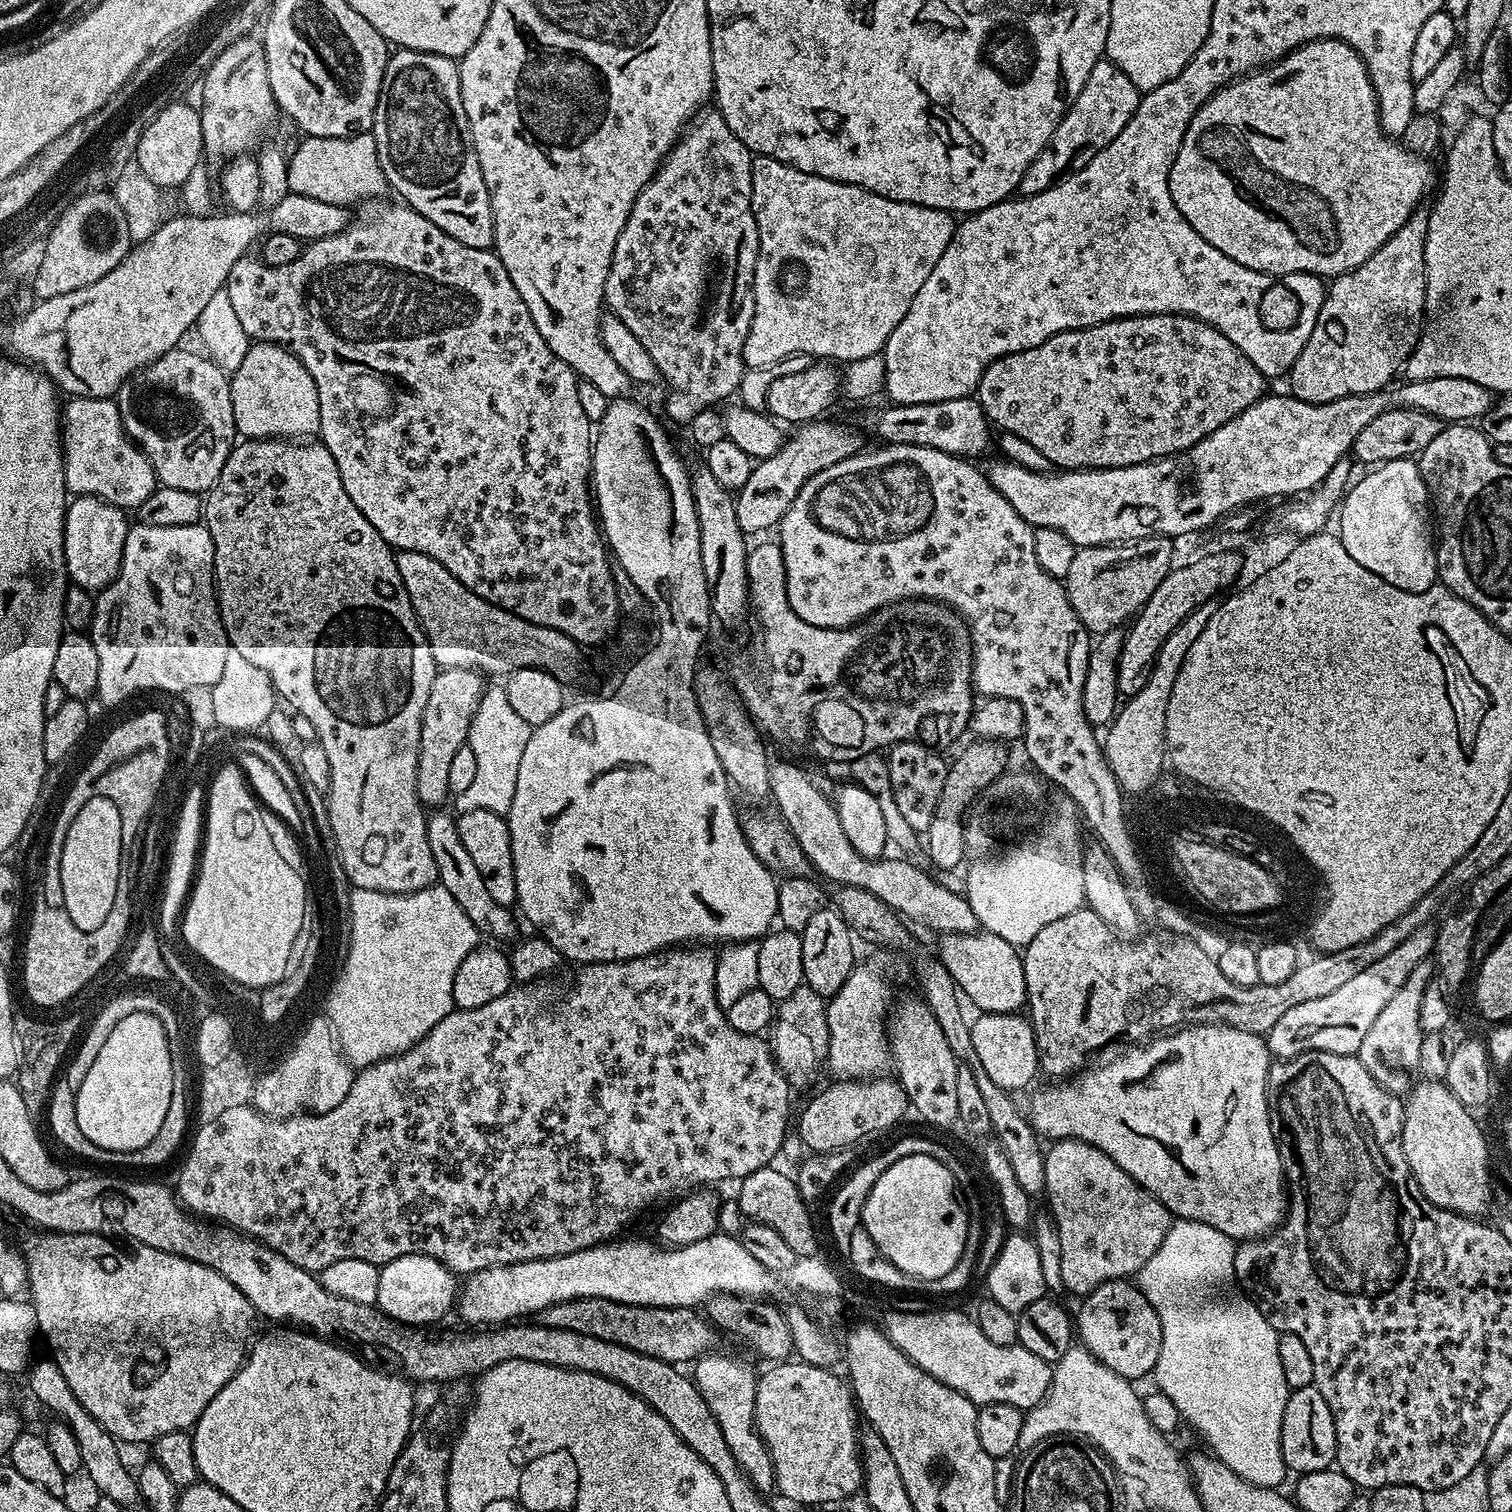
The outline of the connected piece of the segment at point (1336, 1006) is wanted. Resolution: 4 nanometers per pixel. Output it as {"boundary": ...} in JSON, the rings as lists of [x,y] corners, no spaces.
{"boundary":[[[1431,923],[1423,924],[1418,930],[1414,930],[1414,934],[1410,934],[1410,938],[1394,946],[1394,950],[1386,954],[1386,958],[1378,958],[1374,966],[1366,966],[1366,970],[1362,970],[1362,974],[1356,975],[1351,982],[1345,982],[1343,986],[1338,986],[1338,990],[1325,994],[1322,998],[1314,998],[1314,1002],[1302,1002],[1302,1006],[1286,1010],[1286,1014],[1282,1014],[1282,1018],[1278,1018],[1278,1022],[1274,1022],[1274,1026],[1266,1034],[1269,1053],[1276,1058],[1297,1056],[1303,1052],[1333,1052],[1347,1056],[1359,1053],[1362,1038],[1366,1038],[1374,1018],[1378,1018],[1378,1014],[1382,1014],[1382,1009],[1386,1007],[1386,1002],[1390,1002],[1390,998],[1398,994],[1398,986],[1402,986],[1406,978],[1410,978],[1410,970],[1433,955],[1435,946],[1436,928]]]}

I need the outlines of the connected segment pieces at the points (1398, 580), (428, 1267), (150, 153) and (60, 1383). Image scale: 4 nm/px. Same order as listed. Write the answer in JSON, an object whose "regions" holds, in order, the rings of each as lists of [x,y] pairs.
{"regions":[[[[1412,458],[1386,460],[1383,464],[1365,472],[1368,473],[1357,484],[1355,481],[1348,488],[1338,508],[1340,524],[1344,527],[1344,533],[1339,533],[1338,536],[1342,546],[1346,546],[1350,558],[1354,558],[1358,566],[1366,566],[1367,572],[1378,574],[1383,580],[1390,582],[1390,586],[1398,586],[1398,590],[1407,592],[1430,590],[1438,580],[1434,520],[1430,515],[1428,487],[1420,473],[1419,463]]],[[[406,1254],[383,1265],[378,1274],[376,1307],[390,1318],[413,1326],[432,1326],[448,1311],[453,1311],[458,1300],[458,1276],[442,1262],[422,1254]]],[[[171,102],[163,105],[160,113],[144,125],[144,132],[137,144],[135,158],[142,168],[142,174],[150,178],[161,190],[179,189],[194,166],[197,166],[204,155],[204,139],[202,138],[202,122],[199,111],[188,104]]],[[[51,1358],[44,1360],[37,1359],[35,1363],[27,1369],[28,1388],[32,1391],[32,1396],[44,1408],[49,1408],[52,1412],[57,1412],[59,1419],[74,1434],[78,1441],[78,1450],[82,1454],[82,1472],[88,1475],[88,1480],[97,1488],[97,1493],[122,1506],[126,1510],[132,1510],[135,1504],[141,1503],[140,1491],[136,1485],[136,1478],[133,1469],[128,1469],[124,1465],[124,1460],[120,1457],[121,1445],[105,1430],[102,1425],[74,1398],[74,1390],[70,1390],[70,1385],[66,1383],[66,1378],[62,1378],[62,1370],[58,1370],[56,1363]]]]}

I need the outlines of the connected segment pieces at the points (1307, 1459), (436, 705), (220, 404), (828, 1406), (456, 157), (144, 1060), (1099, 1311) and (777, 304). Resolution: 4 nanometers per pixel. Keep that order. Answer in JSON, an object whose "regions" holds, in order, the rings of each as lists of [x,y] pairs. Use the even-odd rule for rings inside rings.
{"regions":[[[[1315,1384],[1302,1386],[1288,1393],[1286,1410],[1282,1414],[1282,1458],[1289,1473],[1303,1474],[1333,1467],[1336,1462],[1336,1431],[1334,1414],[1326,1406],[1326,1398],[1318,1394]]],[[[446,668],[437,671],[430,698],[422,714],[422,738],[418,754],[418,798],[425,806],[440,806],[450,796],[450,765],[454,754],[468,742],[468,727],[486,691],[485,677],[473,668]]],[[[184,346],[172,348],[162,354],[162,358],[134,373],[119,388],[114,399],[128,439],[146,454],[150,466],[154,466],[157,481],[166,488],[207,494],[218,482],[218,474],[222,466],[226,466],[226,458],[236,447],[238,433],[231,406],[229,377],[207,355],[197,352],[187,352]]],[[[776,1362],[765,1372],[759,1373],[756,1381],[756,1428],[760,1432],[760,1436],[766,1442],[766,1446],[772,1455],[772,1465],[774,1466],[774,1474],[776,1475],[777,1493],[781,1492],[788,1500],[793,1500],[796,1504],[828,1504],[831,1500],[848,1500],[852,1495],[861,1491],[864,1483],[864,1463],[860,1460],[860,1428],[856,1424],[856,1416],[858,1420],[858,1405],[853,1397],[852,1389],[843,1379],[839,1380],[835,1376],[836,1372],[819,1368],[816,1365],[805,1364],[803,1362]]],[[[401,48],[393,51],[386,62],[386,70],[382,78],[382,86],[378,94],[378,106],[372,123],[372,137],[376,143],[376,157],[382,166],[382,174],[386,178],[389,189],[397,192],[399,199],[412,208],[422,218],[434,222],[438,230],[450,234],[450,238],[458,238],[462,246],[474,246],[475,248],[491,249],[494,245],[494,218],[490,206],[490,194],[486,190],[486,182],[482,178],[482,166],[478,166],[478,154],[472,145],[470,130],[466,122],[466,110],[462,110],[462,94],[460,93],[460,65],[453,57],[442,54],[430,54],[429,52],[415,52],[409,48]]],[[[135,1014],[128,1017],[126,1023],[122,1024],[120,1029],[113,1033],[112,1040],[108,1040],[98,1050],[98,1058],[94,1058],[94,1066],[90,1066],[90,1070],[86,1070],[86,1078],[82,1078],[82,1086],[76,1089],[76,1106],[79,1129],[82,1134],[86,1134],[86,1138],[94,1144],[100,1146],[103,1150],[112,1151],[134,1151],[139,1147],[144,1147],[162,1127],[163,1119],[166,1118],[166,1110],[170,1110],[170,1094],[172,1093],[172,1072],[171,1058],[173,1049],[166,1043],[166,1031],[160,1032],[160,1024],[155,1024],[149,1016],[137,1016]]],[[[1131,1279],[1106,1282],[1089,1292],[1079,1304],[1080,1313],[1074,1316],[1075,1335],[1102,1366],[1133,1382],[1155,1369],[1162,1350],[1162,1322],[1154,1306],[1146,1302],[1146,1294]]],[[[753,155],[752,157],[752,213],[758,226],[760,249],[754,270],[754,318],[750,322],[750,334],[746,334],[744,343],[744,362],[749,369],[765,368],[791,356],[810,356],[824,362],[837,362],[836,360],[851,362],[881,355],[890,334],[894,334],[894,326],[898,326],[898,322],[906,318],[906,310],[910,310],[910,302],[914,302],[918,290],[922,290],[926,278],[930,278],[938,258],[942,258],[946,246],[950,246],[950,238],[954,231],[953,213],[882,198],[882,194],[874,194],[862,186],[834,182],[830,178],[806,174],[794,166],[783,164],[769,156]],[[787,264],[797,264],[798,267],[804,268],[804,286],[798,292],[787,293],[783,289],[784,284],[780,279],[784,276],[784,267]]]]}

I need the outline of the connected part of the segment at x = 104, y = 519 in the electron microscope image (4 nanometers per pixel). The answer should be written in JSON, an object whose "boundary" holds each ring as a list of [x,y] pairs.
{"boundary":[[[78,496],[69,501],[67,513],[64,516],[63,552],[66,558],[68,579],[75,587],[96,594],[120,573],[126,534],[130,527],[130,520],[127,520],[126,516],[125,509],[107,503],[98,496]]]}

